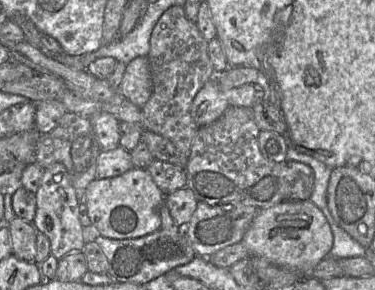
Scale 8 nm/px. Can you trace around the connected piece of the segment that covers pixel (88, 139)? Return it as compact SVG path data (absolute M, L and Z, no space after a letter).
M66 112L52 131L40 134L36 144L34 163L43 168L55 162L62 163L80 200L83 201L84 190L90 182L97 178L97 159L101 151L91 120L73 112Z

